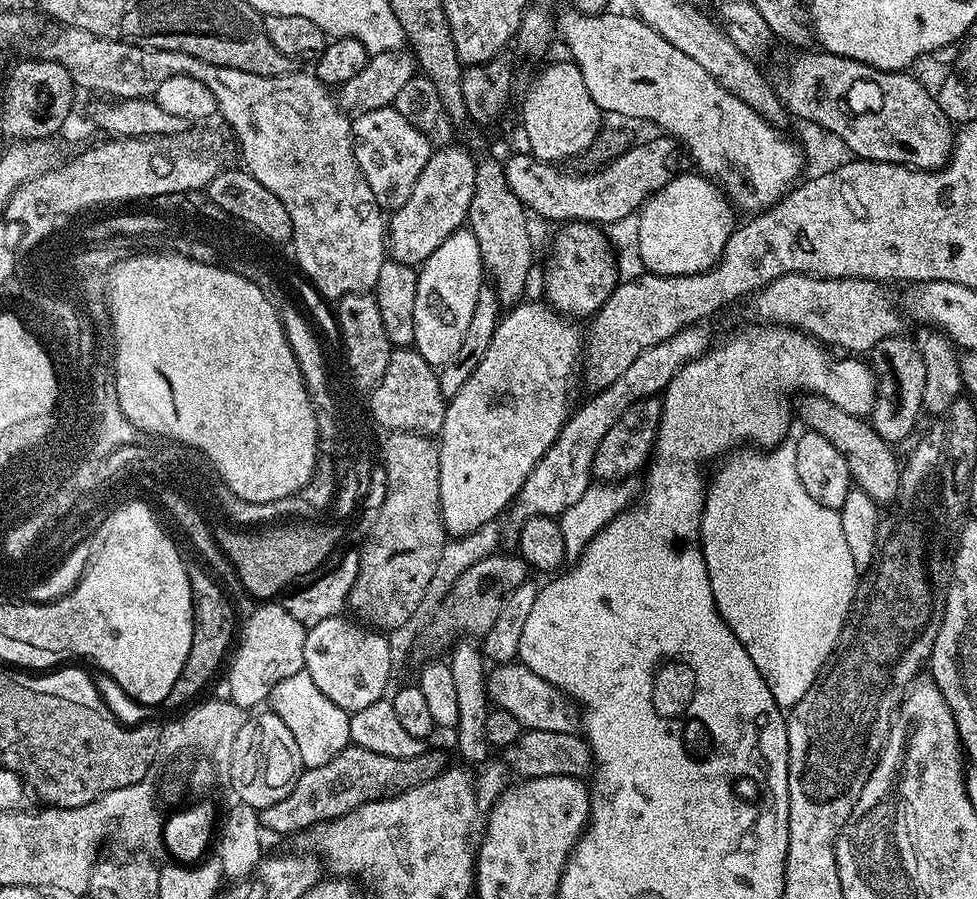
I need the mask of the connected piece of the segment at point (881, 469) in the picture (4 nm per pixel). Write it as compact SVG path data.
M805 393L801 397L798 404L799 418L809 431L822 434L844 455L853 483L881 506L895 501L901 465L891 444L873 430L867 419L842 410L841 407L835 406L828 399L824 399L816 393Z

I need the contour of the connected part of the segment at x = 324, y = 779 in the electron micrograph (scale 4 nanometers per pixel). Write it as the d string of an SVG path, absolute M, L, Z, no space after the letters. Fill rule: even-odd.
M349 746L330 758L326 766L304 768L296 779L294 790L290 790L282 802L259 809L260 826L265 833L273 832L276 836L288 836L291 832L307 833L316 824L337 820L371 800L400 796L406 790L414 790L414 786L422 786L422 782L441 776L449 764L450 761L432 747L414 758L388 758L386 754L374 754L374 750Z

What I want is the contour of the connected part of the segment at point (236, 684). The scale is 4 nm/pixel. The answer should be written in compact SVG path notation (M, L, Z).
M264 602L256 607L260 608L254 609L249 614L248 621L245 624L243 621L239 629L238 643L227 665L227 699L245 710L259 709L267 701L274 686L282 682L282 678L290 678L290 674L305 671L303 642L306 630L302 622L293 618L280 602Z

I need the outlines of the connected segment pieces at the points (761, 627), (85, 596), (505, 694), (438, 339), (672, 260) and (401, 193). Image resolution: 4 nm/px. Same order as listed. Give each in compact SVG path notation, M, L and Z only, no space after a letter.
M785 438L776 447L767 450L736 450L724 462L713 476L711 473L706 484L698 546L706 562L706 574L710 578L710 590L714 596L717 614L723 618L726 626L730 626L738 642L746 646L746 654L754 658L754 666L758 666L758 674L762 674L762 678L770 686L770 694L774 694L777 704L781 709L789 710L788 708L794 707L804 695L807 697L813 691L822 669L833 659L840 643L840 632L848 620L848 613L852 610L852 599L856 597L858 573L854 566L854 558L850 558L850 549L846 547L839 511L822 506L822 502L810 498L810 494L806 494L806 486L802 486L802 478L798 478L795 439Z
M133 506L124 508L124 512L116 512L112 516L112 521L107 524L105 532L99 535L98 540L102 540L101 557L99 564L90 574L90 580L80 584L76 590L76 596L67 596L64 604L58 604L58 608L48 608L48 616L62 616L62 651L59 655L64 658L69 656L85 656L88 660L93 660L97 664L99 671L105 676L109 676L122 690L129 695L130 699L137 700L140 704L155 706L154 704L164 704L169 694L174 690L174 682L178 682L178 674L182 674L182 666L186 666L186 654L190 654L190 642L192 641L192 591L190 590L190 578L188 577L188 564L180 557L180 552L175 544L168 540L163 527L153 521L144 508Z
M509 662L495 665L487 673L486 683L489 701L499 711L514 714L514 718L518 718L521 729L577 731L577 705L550 682L546 682L546 678L538 678L538 674L534 674L534 670L530 670L525 664Z
M461 230L450 234L430 258L418 268L418 295L414 297L414 347L426 362L433 366L443 366L451 362L454 354L462 347L462 338L466 338L466 326L474 318L474 302L478 302L478 290L485 283L484 263L478 250L478 238L470 230Z
M703 174L695 175L673 175L664 188L648 197L638 212L640 221L636 224L636 248L640 251L640 260L648 267L645 269L649 273L657 276L689 276L704 272L720 261L734 227L734 208L728 197L713 181Z
M394 107L382 110L370 110L361 112L352 120L352 144L356 148L356 161L374 194L374 198L380 203L381 209L395 210L410 198L410 190L414 190L414 182L418 182L418 174L422 174L422 166L432 157L434 145L414 126L402 118Z

